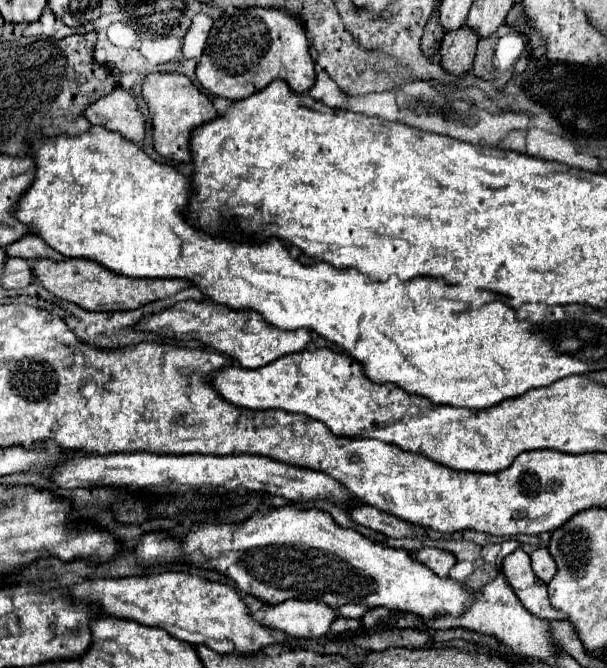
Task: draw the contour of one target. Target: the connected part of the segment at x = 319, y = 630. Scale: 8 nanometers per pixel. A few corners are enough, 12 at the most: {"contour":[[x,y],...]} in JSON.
{"contour":[[322,600],[268,606],[262,624],[294,638],[330,634],[338,608]]}

